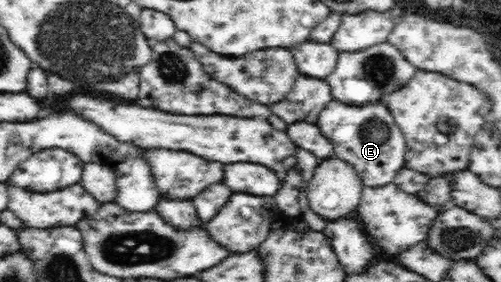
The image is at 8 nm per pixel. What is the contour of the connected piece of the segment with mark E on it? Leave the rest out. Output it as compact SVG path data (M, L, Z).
M332 99L315 121L320 133L334 145L333 156L357 170L364 187L378 187L394 182L404 167L406 143L391 111L382 102L364 106L346 105Z

